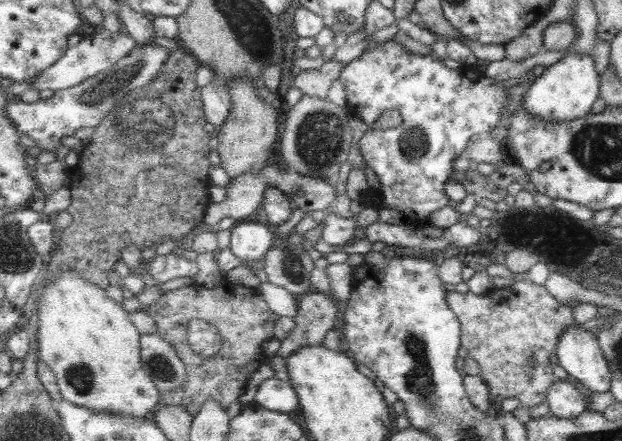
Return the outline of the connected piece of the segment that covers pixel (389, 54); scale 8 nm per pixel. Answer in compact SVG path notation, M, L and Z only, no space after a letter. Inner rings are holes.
M393 40L378 44L350 61L342 69L340 79L349 100L347 110L364 123L372 126L386 110L392 109L397 109L403 118L395 129L368 129L360 139L360 154L382 186L377 194L374 191L372 200L378 200L380 208L401 213L407 222L428 223L432 213L452 202L446 194L445 186L452 178L454 160L466 154L474 138L487 135L500 124L500 112L506 104L506 89L498 79L493 79L472 66L448 68L440 58L435 58L432 54L412 54Z

